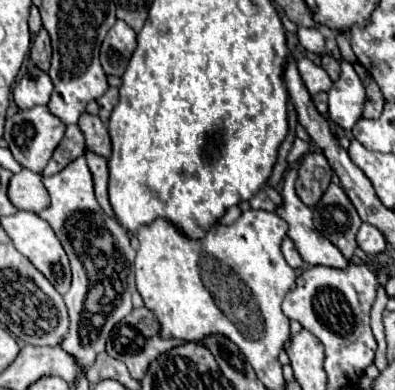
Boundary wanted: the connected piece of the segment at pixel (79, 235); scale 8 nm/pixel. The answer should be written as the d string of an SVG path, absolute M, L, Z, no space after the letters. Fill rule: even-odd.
M84 155L68 163L58 175L46 177L44 187L50 193L50 207L44 209L40 217L50 223L56 237L64 245L64 251L68 253L72 265L72 287L64 295L64 303L68 307L70 317L70 329L60 347L68 355L72 355L76 363L82 367L82 373L86 373L94 365L96 355L104 351L104 343L112 327L132 311L132 293L136 291L136 251L126 229L120 227L116 221L108 219L102 207L98 205L94 197L92 173ZM94 261L96 265L100 263L100 267L96 267Z

